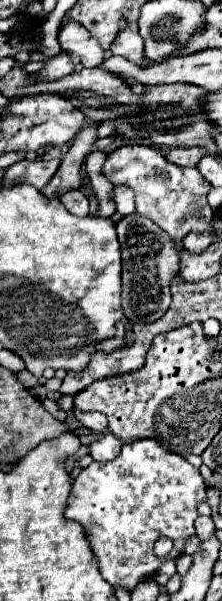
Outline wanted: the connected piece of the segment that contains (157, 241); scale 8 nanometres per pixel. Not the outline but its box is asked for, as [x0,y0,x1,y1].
[116,214,178,324]

